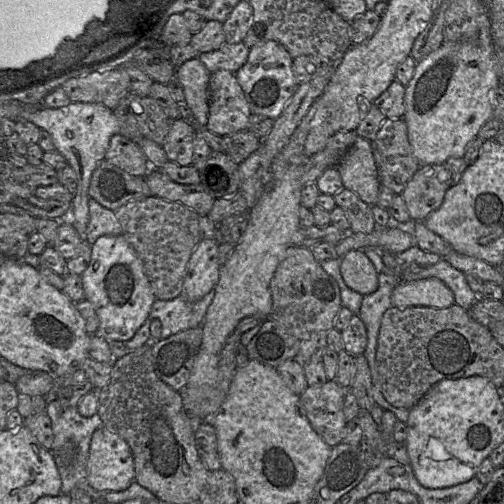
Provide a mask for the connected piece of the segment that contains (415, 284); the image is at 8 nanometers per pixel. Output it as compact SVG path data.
M431 277L401 282L392 292L393 307L447 308L455 303L452 290L440 279Z

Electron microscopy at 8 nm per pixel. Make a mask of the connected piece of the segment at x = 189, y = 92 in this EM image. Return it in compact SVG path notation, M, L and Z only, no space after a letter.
M198 58L190 59L176 68L175 76L180 81L185 100L195 116L195 125L205 127L208 121L208 89L211 72Z

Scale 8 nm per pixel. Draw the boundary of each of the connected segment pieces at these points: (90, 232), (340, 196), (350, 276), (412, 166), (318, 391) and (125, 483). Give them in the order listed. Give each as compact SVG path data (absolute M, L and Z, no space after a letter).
M89 198L89 221L83 239L92 246L101 236L121 235L121 225L114 211Z
M345 188L334 195L334 198L337 206L346 212L351 232L368 234L377 227L372 206L362 201L356 193Z
M351 250L341 260L341 275L346 285L364 295L378 288L378 273L363 250Z
M386 118L371 145L381 185L401 194L420 167L404 119Z
M336 380L308 386L300 395L300 404L310 425L330 446L340 444L347 434L343 406L345 389Z
M101 427L91 438L86 464L87 482L99 492L127 489L135 480L134 460L127 442Z

